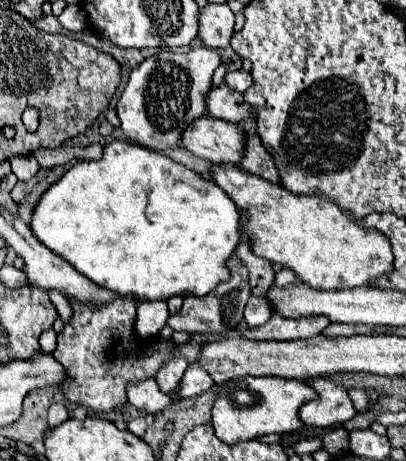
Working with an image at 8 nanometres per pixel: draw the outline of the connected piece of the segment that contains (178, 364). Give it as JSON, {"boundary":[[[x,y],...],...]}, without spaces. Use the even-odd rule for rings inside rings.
{"boundary":[[[184,358],[172,360],[172,364],[164,364],[164,368],[156,374],[156,382],[160,384],[160,390],[166,394],[176,394],[176,388],[180,386],[182,372],[186,370],[188,362]]]}

